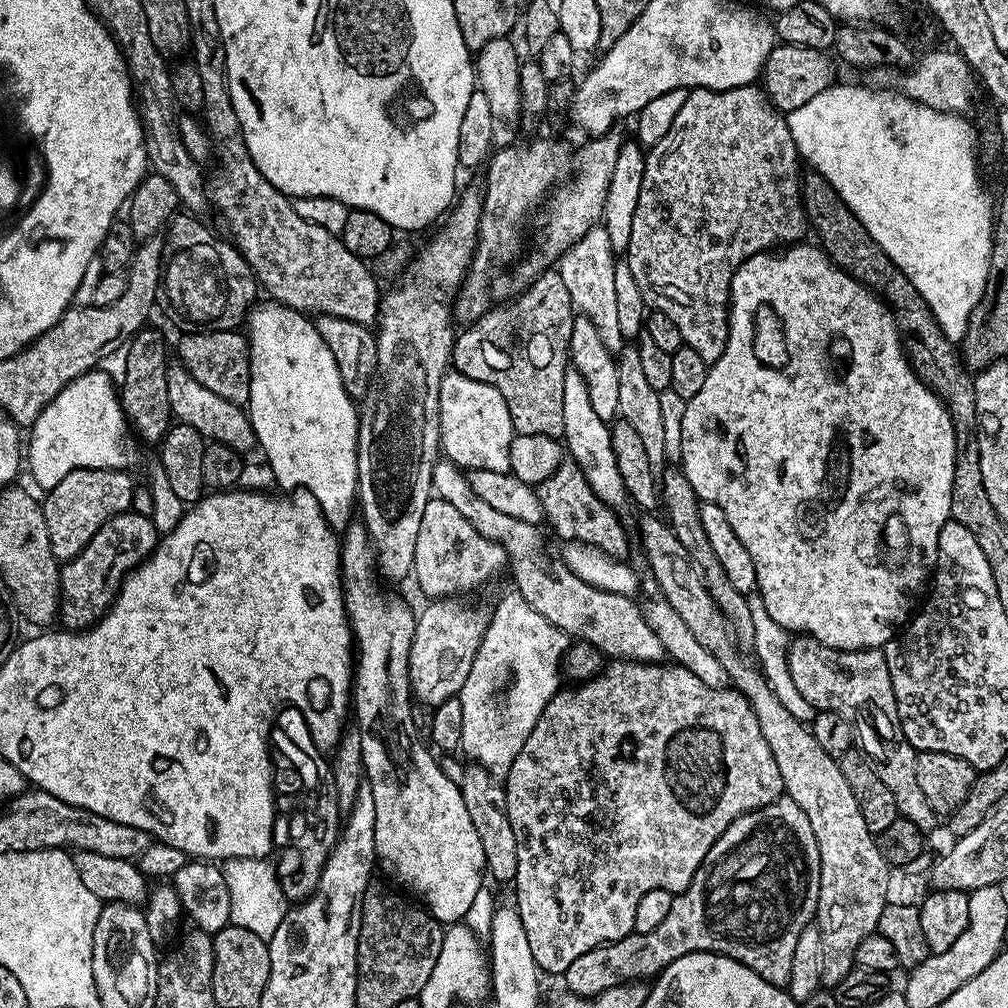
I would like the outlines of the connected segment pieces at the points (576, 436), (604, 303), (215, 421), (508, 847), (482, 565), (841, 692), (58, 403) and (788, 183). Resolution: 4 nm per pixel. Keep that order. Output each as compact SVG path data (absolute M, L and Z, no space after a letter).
M571 366L564 375L562 386L562 426L564 434L562 443L567 455L575 460L576 465L586 474L586 482L612 508L623 509L622 506L629 499L629 494L622 486L622 474L618 474L618 462L614 462L614 446L612 445L612 429L609 421L598 418L590 402L590 394L586 390L586 382L582 382L582 374Z
M595 226L588 233L582 234L558 260L558 271L562 274L562 282L566 282L566 291L570 293L573 309L586 318L590 318L590 322L594 322L598 335L602 337L602 342L606 345L606 350L610 350L613 354L618 354L626 343L626 337L618 327L618 293L614 290L614 270L617 263L617 257L610 246L610 234L606 234L602 226Z
M179 362L169 363L166 370L166 395L170 397L173 417L179 423L194 426L194 430L203 434L205 441L225 444L241 454L248 454L251 448L257 447L247 411L241 405L214 394L214 390L206 390L206 386L202 386L202 382L193 378Z
M475 762L465 767L460 782L462 802L466 802L466 811L474 822L474 830L478 830L478 838L482 838L482 854L487 875L496 880L515 881L518 870L518 842L514 842L514 826L510 826L510 818L506 814L506 798L503 783L492 776L483 766Z
M435 498L428 501L422 514L422 522L418 526L418 546L414 546L412 563L414 580L420 583L421 590L428 598L452 598L457 594L464 594L467 588L476 588L479 584L486 583L503 564L505 567L506 557L501 544L490 542L482 534L478 534L478 530L466 518L462 518L462 514L454 510L454 506L450 506L450 502Z
M800 634L797 635L791 643L789 643L788 665L790 666L790 678L794 678L794 686L798 686L799 692L802 694L802 698L806 698L806 702L813 704L813 706L819 711L836 712L842 718L846 718L850 721L855 739L858 741L859 751L863 752L864 755L872 761L876 769L876 773L878 774L878 778L882 778L882 782L886 782L886 786L890 786L890 794L894 794L894 802L896 803L897 813L899 813L903 819L914 822L914 826L918 826L921 832L925 834L931 833L931 828L935 826L936 820L938 820L938 813L936 813L930 806L930 802L926 802L926 794L922 794L922 786L918 786L918 762L916 761L918 753L915 748L910 746L910 742L904 736L903 730L900 729L898 706L896 705L896 699L894 698L894 686L890 682L890 670L886 666L886 658L884 657L883 651L879 648L859 648L858 650L831 648L822 642L818 642L812 636Z
M100 371L84 372L73 380L70 390L56 395L30 426L32 441L26 444L26 468L32 471L32 480L41 490L58 486L66 474L79 468L128 470L136 460L117 385Z
M756 84L738 86L730 90L710 90L709 88L693 88L689 91L682 110L678 110L678 118L674 118L674 126L666 130L666 138L662 138L654 147L647 149L644 157L646 170L642 174L642 190L638 194L638 210L634 210L634 230L630 230L630 242L626 253L626 262L630 266L630 274L634 274L634 282L638 282L638 290L642 290L642 298L649 309L666 314L674 326L678 326L678 334L682 334L684 344L698 350L702 362L709 366L722 358L722 350L726 350L728 341L728 309L732 295L732 279L742 266L754 254L767 252L777 246L791 246L803 241L806 232L806 217L802 199L802 160L796 151L796 143L790 134L785 113L780 112L768 99L768 93Z

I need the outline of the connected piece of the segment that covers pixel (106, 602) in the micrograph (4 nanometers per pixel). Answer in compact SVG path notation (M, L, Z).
M129 510L110 518L88 545L61 567L59 623L64 623L61 625L68 630L83 630L97 624L115 602L125 576L148 558L157 543L158 533L150 516Z

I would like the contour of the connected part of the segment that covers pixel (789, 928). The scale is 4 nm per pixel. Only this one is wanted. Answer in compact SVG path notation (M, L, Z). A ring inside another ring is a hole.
M781 794L777 800L770 802L765 808L756 808L753 812L742 814L737 820L730 822L730 826L726 826L726 830L720 835L718 842L714 842L714 846L710 846L706 858L698 866L698 870L690 882L690 886L685 892L677 892L673 895L670 911L662 921L662 926L658 926L652 932L633 931L631 936L616 940L613 944L599 944L596 948L589 948L585 953L578 953L577 958L562 975L563 987L567 991L573 992L575 996L597 996L602 994L602 990L610 990L612 986L625 984L631 980L644 982L649 978L655 978L664 971L666 966L670 966L670 962L674 962L686 954L717 952L720 956L729 956L742 962L747 968L754 970L754 974L766 978L766 982L787 989L790 982L790 966L794 959L794 945L798 943L798 937L802 934L802 930L806 930L806 926L815 921L819 889L820 855L818 854L818 842L814 838L814 832L810 830L810 820L806 818L806 814L802 814L802 808L798 806L798 802L794 802L787 794Z

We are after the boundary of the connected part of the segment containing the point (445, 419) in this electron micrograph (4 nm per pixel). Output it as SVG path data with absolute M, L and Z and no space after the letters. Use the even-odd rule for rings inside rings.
M461 372L444 373L438 394L440 411L440 447L451 463L468 470L473 466L495 472L507 472L510 466L510 442L514 425L506 398L494 386L466 378ZM472 464L472 465L471 465Z

